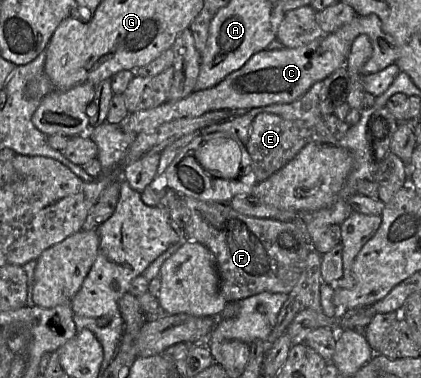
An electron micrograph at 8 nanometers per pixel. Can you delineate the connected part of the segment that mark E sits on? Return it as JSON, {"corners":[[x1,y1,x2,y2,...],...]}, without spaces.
{"corners":[[271,113,258,114,250,126,249,139,245,144,257,182,264,181,281,169,308,143,335,145,345,135,348,128,348,124,334,114,320,114,316,118,306,120,287,120]]}

